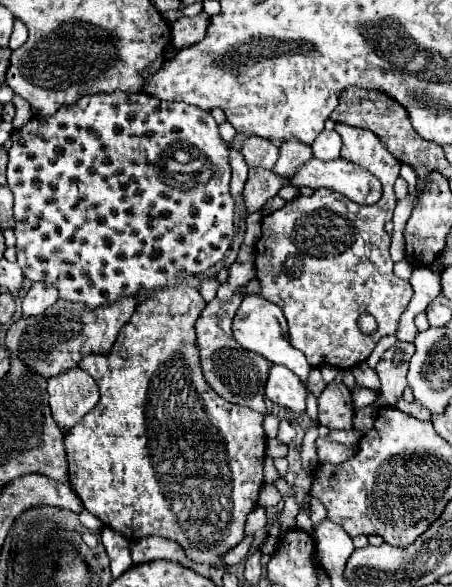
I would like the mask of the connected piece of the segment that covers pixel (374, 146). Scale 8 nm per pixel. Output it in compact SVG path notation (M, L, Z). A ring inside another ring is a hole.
M336 124L334 130L342 138L342 158L368 166L368 170L384 186L382 198L372 206L360 206L350 198L326 188L316 190L312 196L296 196L294 200L286 202L284 208L272 212L272 216L268 214L262 218L262 236L254 244L254 264L258 272L256 278L262 284L260 294L266 300L278 304L288 320L290 344L300 350L314 368L320 364L330 364L348 370L362 364L382 336L396 334L398 320L412 298L412 286L406 280L394 276L394 262L388 252L390 236L384 230L384 224L392 218L394 206L398 202L394 194L394 180L398 178L400 162L390 156L384 144L368 130L356 130L346 124ZM362 314L372 314L376 318L376 332L364 334L358 328L358 318Z

